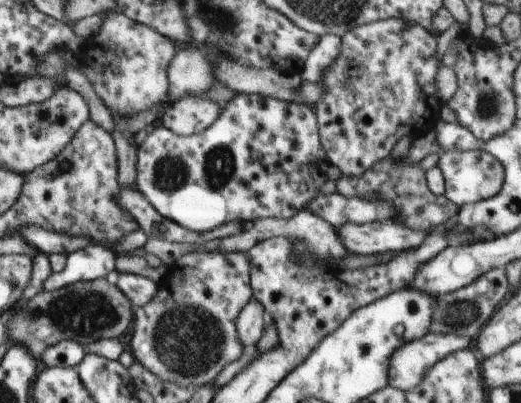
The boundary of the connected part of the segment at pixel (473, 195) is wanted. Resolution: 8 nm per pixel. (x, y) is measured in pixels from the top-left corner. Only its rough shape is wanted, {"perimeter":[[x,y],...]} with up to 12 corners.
{"perimeter":[[483,150],[440,153],[459,208],[499,193],[504,165]]}

